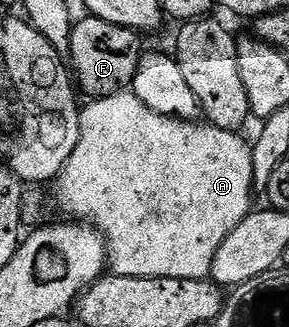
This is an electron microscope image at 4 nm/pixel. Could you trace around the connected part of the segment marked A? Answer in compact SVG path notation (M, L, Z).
M125 89L110 97L91 100L80 112L80 136L78 145L74 145L74 153L61 169L58 182L55 184L56 195L60 198L60 207L65 216L76 221L87 221L104 236L108 245L111 274L122 277L146 277L147 279L208 279L212 274L214 255L218 247L234 229L253 210L252 191L256 187L254 181L254 161L252 160L252 143L244 140L243 134L234 131L223 131L207 121L189 121L166 117L162 113L154 113L150 105L142 105L131 90Z

